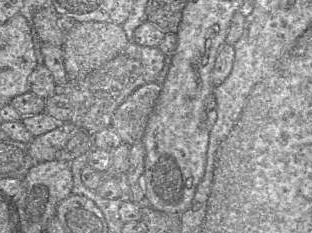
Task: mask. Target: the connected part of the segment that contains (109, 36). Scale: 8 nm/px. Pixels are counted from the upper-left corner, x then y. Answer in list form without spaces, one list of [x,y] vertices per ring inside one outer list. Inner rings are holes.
[[[77,22],[70,31],[65,33],[63,43],[64,66],[68,80],[85,77],[116,57],[129,43],[121,25],[112,22]]]

